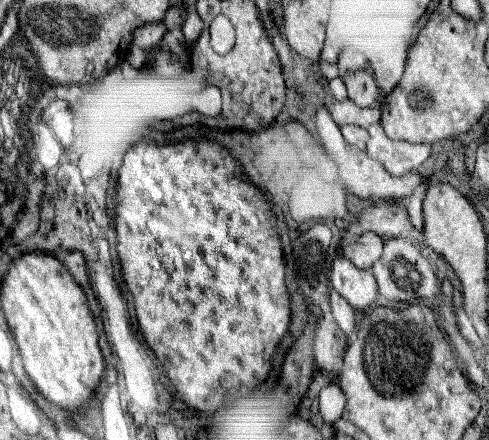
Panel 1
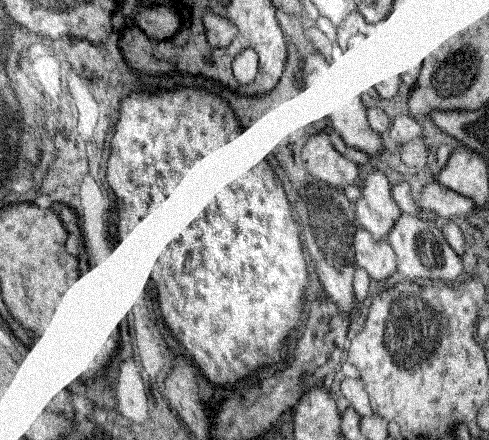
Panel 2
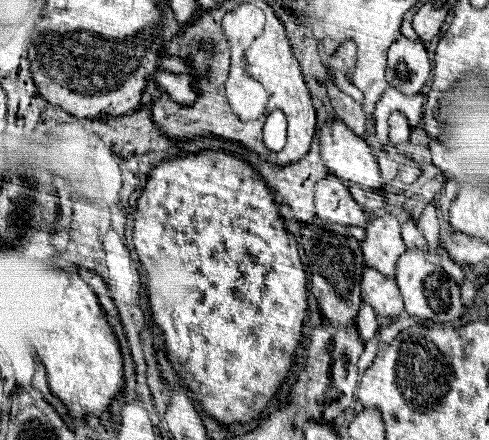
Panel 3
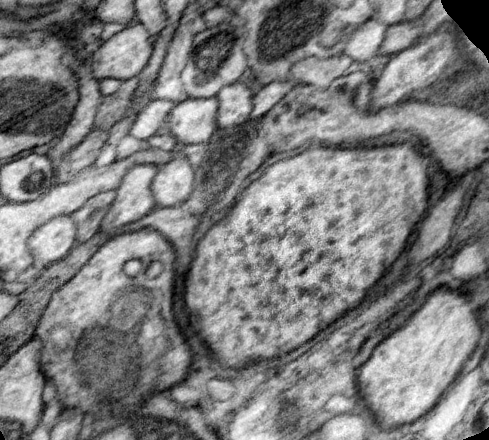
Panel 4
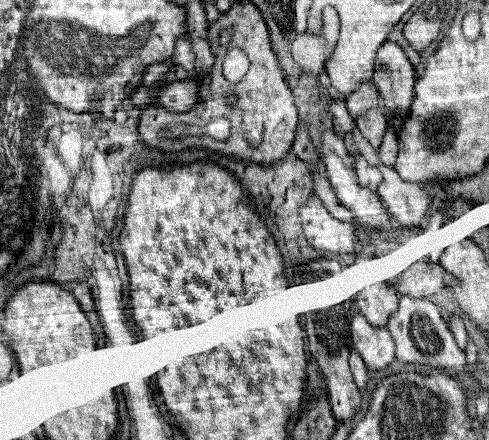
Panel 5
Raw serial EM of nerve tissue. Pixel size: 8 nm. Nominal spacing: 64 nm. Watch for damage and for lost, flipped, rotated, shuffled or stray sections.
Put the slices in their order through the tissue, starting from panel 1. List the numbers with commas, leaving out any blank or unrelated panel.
1, 5, 2, 3, 4

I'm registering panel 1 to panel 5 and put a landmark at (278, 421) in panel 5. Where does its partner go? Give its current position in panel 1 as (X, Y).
(260, 356)

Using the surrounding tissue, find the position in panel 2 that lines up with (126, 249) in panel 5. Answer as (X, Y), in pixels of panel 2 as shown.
(114, 172)

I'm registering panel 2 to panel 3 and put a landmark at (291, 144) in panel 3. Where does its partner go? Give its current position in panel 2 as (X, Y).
(264, 78)

